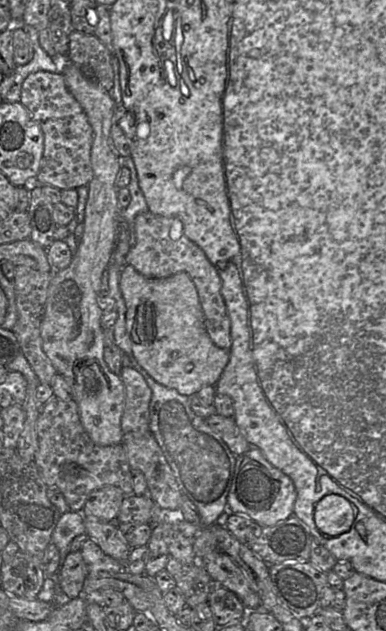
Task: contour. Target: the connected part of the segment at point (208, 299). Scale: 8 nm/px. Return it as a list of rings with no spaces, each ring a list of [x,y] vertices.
[[[148,210],[136,216],[134,228],[134,243],[126,256],[126,263],[147,278],[167,278],[180,272],[187,273],[197,289],[208,335],[217,346],[229,351],[230,319],[220,276],[204,251],[184,234],[182,222],[176,217],[156,215]]]

